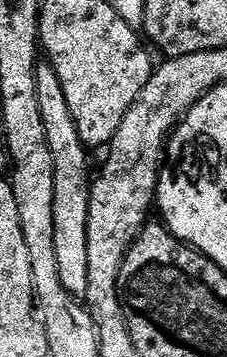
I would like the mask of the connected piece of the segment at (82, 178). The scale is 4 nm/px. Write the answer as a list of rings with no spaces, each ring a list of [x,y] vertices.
[[[46,63],[35,66],[37,75],[37,103],[41,106],[41,123],[45,123],[45,139],[49,143],[49,155],[53,155],[53,247],[57,251],[57,275],[61,279],[61,287],[77,298],[82,298],[89,283],[89,261],[87,259],[87,224],[89,223],[89,207],[91,206],[91,186],[93,169],[87,162],[89,150],[83,144],[79,128],[69,111],[69,103],[65,103],[65,91],[61,91],[61,81],[53,67]]]

